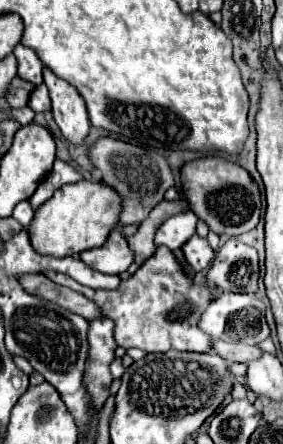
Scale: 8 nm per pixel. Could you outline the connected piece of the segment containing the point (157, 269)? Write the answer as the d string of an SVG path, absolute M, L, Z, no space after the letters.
M160 247L150 259L146 259L138 267L138 271L130 279L122 281L120 287L114 291L84 287L64 273L48 271L44 275L54 283L70 287L82 295L86 291L86 297L102 309L102 315L110 317L116 323L114 337L116 343L124 349L140 347L146 353L168 351L168 349L204 353L212 349L212 337L200 331L198 321L200 321L200 313L204 313L204 307L210 305L214 297L214 289L208 285L194 283L192 277L184 273L182 265L178 263L178 259L168 247Z

